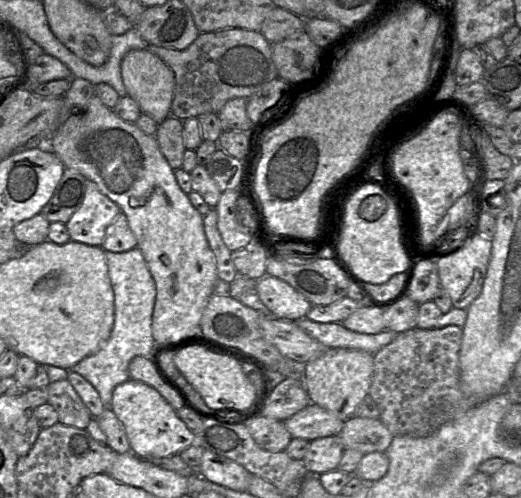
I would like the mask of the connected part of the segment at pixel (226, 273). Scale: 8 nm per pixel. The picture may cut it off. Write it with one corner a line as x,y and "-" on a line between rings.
212,208
208,214
203,217
203,227
209,246
216,258
216,268
218,278
228,282
233,282
237,274
240,274
231,259
232,251
227,248
222,240
217,227
218,213

